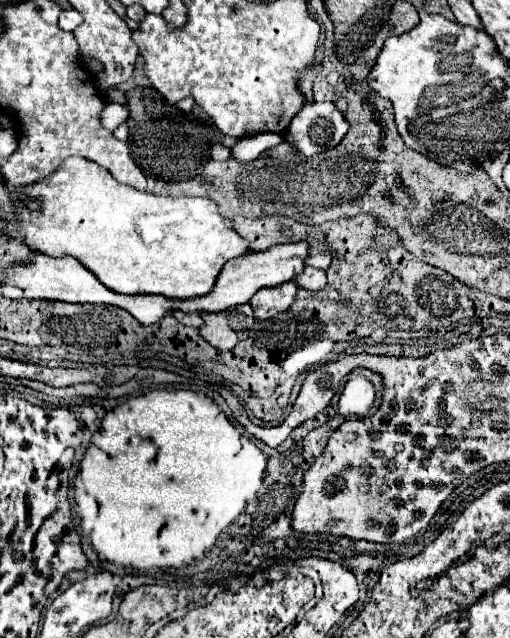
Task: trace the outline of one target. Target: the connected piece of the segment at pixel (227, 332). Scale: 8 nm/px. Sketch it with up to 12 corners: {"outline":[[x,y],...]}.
{"outline":[[251,305],[201,313],[203,339],[233,349],[253,327]]}

